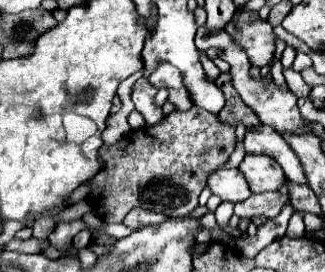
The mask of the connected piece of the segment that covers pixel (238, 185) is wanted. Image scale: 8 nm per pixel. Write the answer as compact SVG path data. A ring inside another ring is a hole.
M239 169L213 171L207 179L207 187L211 189L213 195L221 197L221 201L231 201L231 203L245 201L251 195L249 185L247 185L243 173L239 173Z

